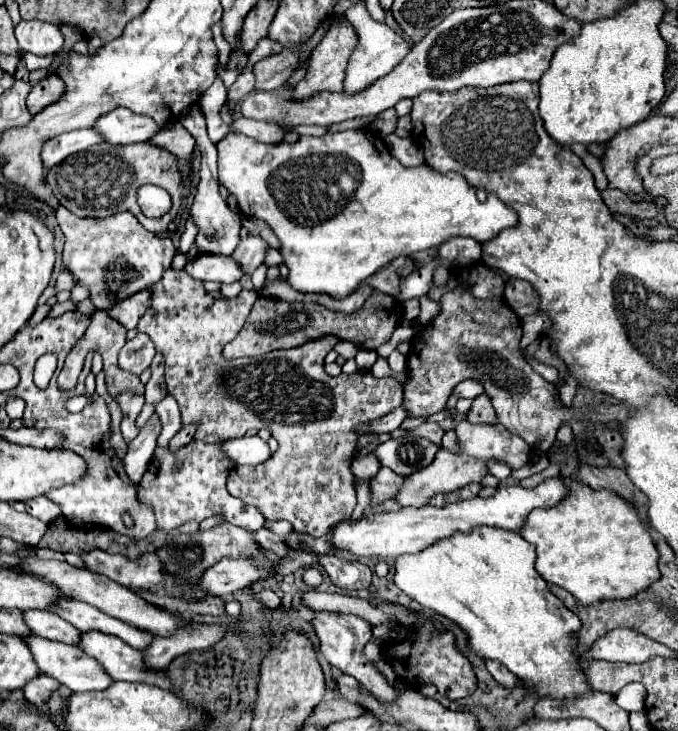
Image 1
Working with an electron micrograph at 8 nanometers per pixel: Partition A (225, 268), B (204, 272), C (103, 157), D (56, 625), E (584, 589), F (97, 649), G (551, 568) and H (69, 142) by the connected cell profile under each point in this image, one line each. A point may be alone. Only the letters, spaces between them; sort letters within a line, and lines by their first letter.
A B
C
D
E G
F
H

